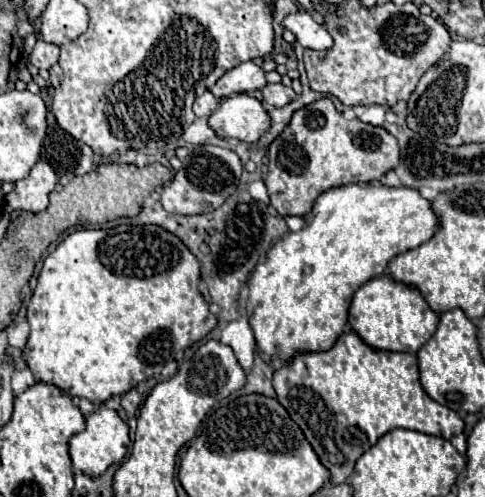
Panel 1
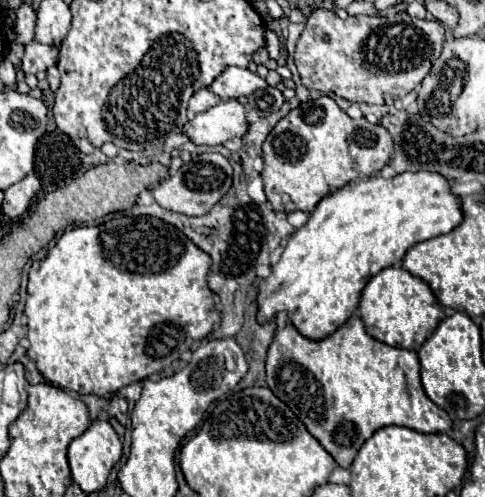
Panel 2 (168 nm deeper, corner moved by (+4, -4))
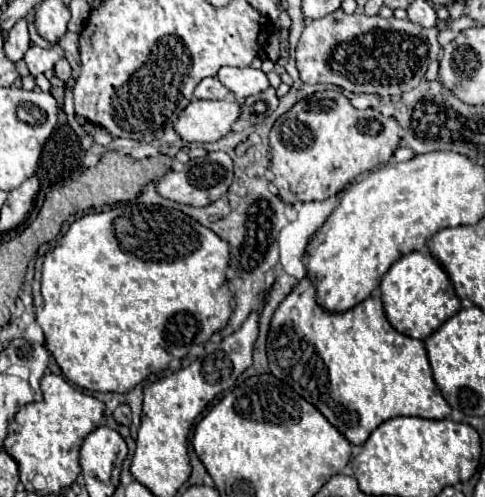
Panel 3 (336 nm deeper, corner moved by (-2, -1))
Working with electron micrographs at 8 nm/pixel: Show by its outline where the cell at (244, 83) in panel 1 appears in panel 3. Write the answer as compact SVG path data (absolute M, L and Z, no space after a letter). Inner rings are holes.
M221 67L217 73L219 81L241 101L257 95L269 87L269 79L261 69L253 67Z

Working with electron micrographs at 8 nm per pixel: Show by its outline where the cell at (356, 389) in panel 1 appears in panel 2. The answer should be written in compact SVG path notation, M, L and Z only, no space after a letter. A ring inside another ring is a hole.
M359 316L349 318L343 326L339 326L333 334L329 334L323 340L305 338L303 334L297 332L297 328L291 322L287 322L285 326L275 330L273 342L267 348L265 366L267 366L267 386L273 390L273 394L281 398L301 418L309 432L343 468L351 466L363 442L383 426L397 424L427 434L439 434L451 428L449 414L437 404L433 404L423 390L417 352L375 340L373 336L367 334L365 324Z

